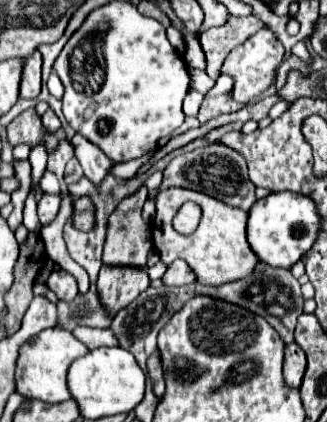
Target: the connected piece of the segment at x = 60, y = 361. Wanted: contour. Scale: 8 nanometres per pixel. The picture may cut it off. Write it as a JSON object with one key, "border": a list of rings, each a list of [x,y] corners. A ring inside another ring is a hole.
{"border":[[[46,328],[42,330],[34,340],[26,342],[20,346],[18,352],[18,362],[16,362],[16,392],[22,394],[24,398],[34,398],[42,400],[48,404],[64,402],[70,398],[68,386],[66,386],[66,372],[70,364],[88,354],[88,348],[72,336],[72,332],[64,328]]]}

